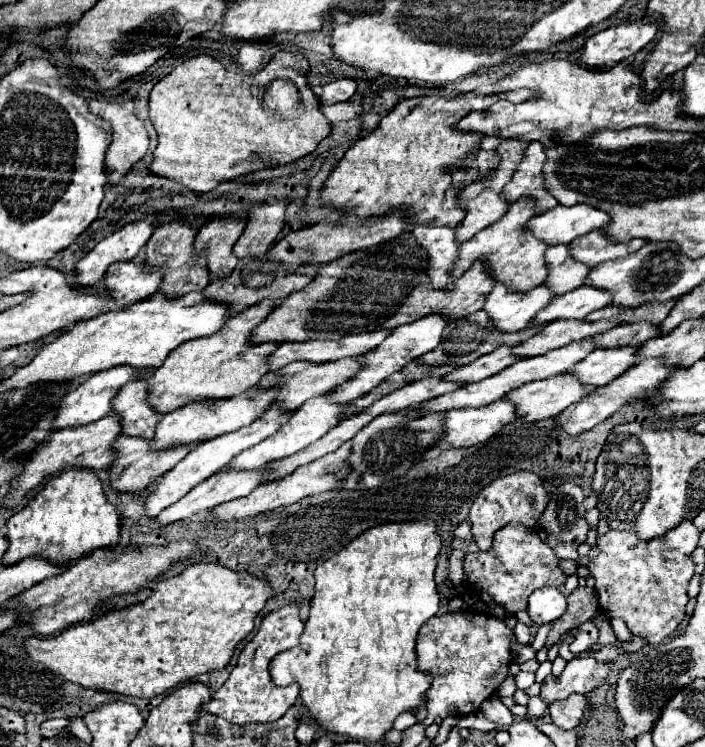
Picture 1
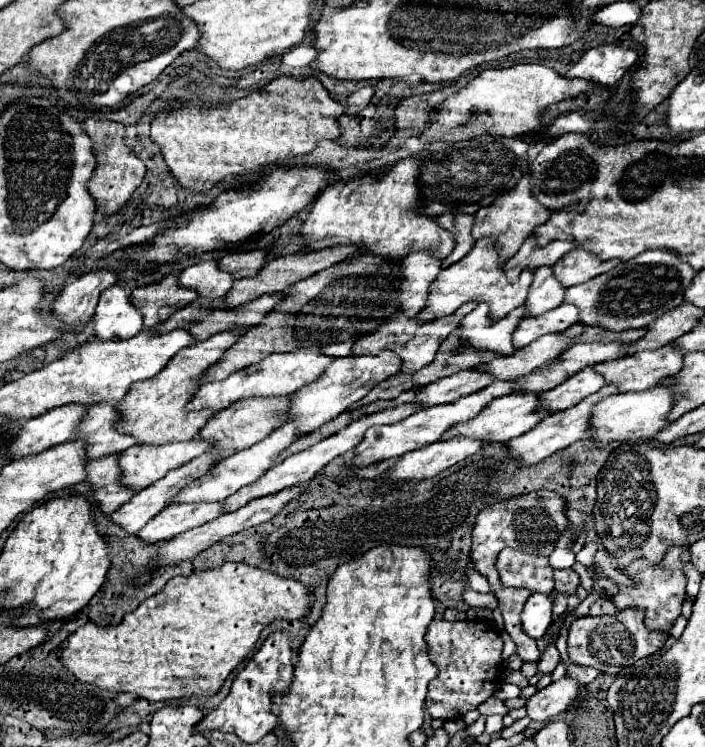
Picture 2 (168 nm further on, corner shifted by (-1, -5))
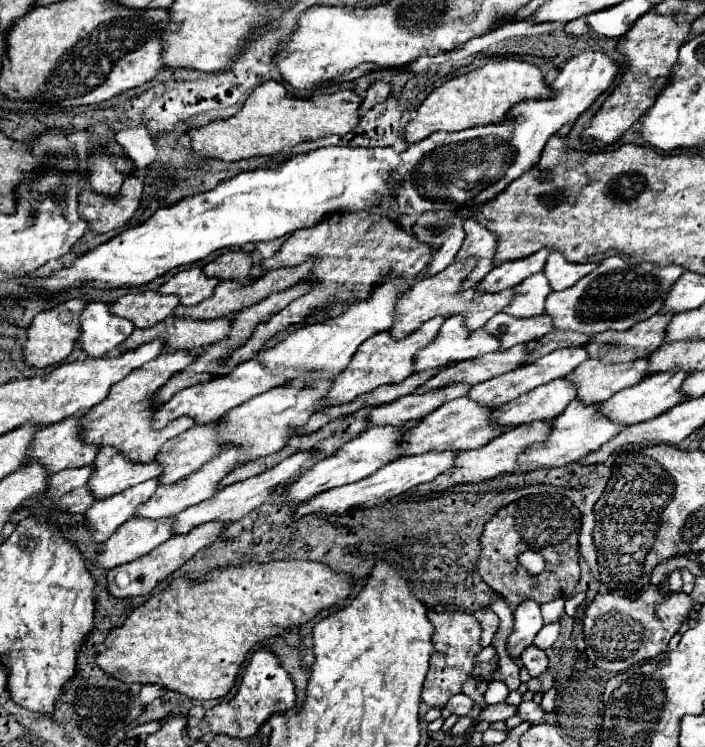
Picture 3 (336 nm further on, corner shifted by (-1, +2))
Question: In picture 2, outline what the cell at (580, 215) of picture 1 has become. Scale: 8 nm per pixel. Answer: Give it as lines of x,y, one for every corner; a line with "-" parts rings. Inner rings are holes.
530,235
522,243
520,251
510,261
506,261
504,273
506,273
508,281
514,283
520,277
522,269
536,271
538,267
544,267
544,265
552,267
564,253
572,251
574,247
576,247
576,243
572,243
572,241
552,241
546,247
538,247
536,245
536,237

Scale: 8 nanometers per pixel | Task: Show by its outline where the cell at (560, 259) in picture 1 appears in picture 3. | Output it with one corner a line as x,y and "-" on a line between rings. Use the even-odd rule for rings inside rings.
536,272
528,276
518,288
516,288
516,298
512,304
504,308
506,314
516,316
516,318
528,318
544,312
544,302
548,294
552,292
550,282
546,280
544,272

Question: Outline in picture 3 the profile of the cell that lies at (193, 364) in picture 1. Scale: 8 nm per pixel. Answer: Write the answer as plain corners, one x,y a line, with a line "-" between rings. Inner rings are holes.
168,350
166,354
162,354
162,358
156,358
154,362
148,362
146,366
140,366
138,370
130,372
122,382
116,382
108,394
108,398
104,402
100,402
98,406
90,408
90,412
86,412
82,416
84,428
86,428
86,442
96,444
96,446
118,446
128,458
134,458
136,462
150,462
158,450
162,448
162,444
182,432
186,432
190,426
194,426
196,422
188,416
176,418
172,422
168,422
162,430
156,430
152,426
154,422
154,414
158,410
158,406
154,404
154,394
178,372
182,372
186,366
190,366
192,362
196,362
200,356
200,350

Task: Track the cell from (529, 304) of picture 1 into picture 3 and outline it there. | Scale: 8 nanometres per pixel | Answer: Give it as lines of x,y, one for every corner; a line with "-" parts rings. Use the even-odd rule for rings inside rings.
456,314
446,318
438,332
438,338
430,346
426,346
426,350
420,350
414,360
414,368
416,372
420,372
460,360
478,358
482,354
498,350
500,344
500,338
490,334
486,328
474,332
468,330
464,324
464,316

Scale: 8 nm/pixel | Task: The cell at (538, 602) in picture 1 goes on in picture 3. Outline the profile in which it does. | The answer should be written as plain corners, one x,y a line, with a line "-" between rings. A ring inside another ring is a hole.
526,600
514,610
514,632
508,638
508,654
520,656
526,646
532,644
534,636
544,626
540,604
536,600

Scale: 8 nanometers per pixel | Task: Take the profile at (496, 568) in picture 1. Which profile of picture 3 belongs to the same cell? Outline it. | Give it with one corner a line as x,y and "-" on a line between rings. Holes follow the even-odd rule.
530,550
518,554
518,562
520,562
520,564
526,568
526,572
530,572
530,574
540,574
540,572
544,570
544,566
546,566
544,558
542,558
540,554
536,554
536,552
530,552

